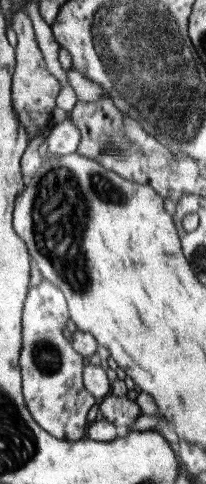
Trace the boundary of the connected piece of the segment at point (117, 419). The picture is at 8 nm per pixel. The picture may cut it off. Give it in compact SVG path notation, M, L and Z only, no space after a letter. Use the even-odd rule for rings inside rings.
M106 394L104 399L99 401L100 413L102 417L113 423L115 427L126 425L130 429L131 424L135 423L142 411L136 401L124 396L113 396Z

